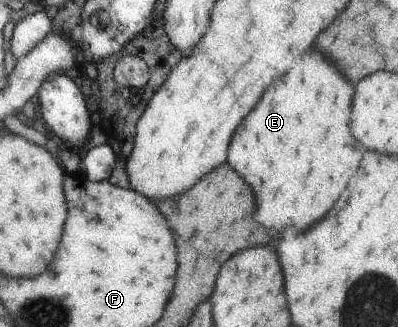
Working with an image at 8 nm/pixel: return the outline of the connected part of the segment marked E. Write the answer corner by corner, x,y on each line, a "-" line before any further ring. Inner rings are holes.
306,52
302,56
299,56
294,60
294,64
290,67
290,70
286,74
282,74
282,78
278,78
276,82
267,90
264,90
262,98
258,100
256,106
250,111
250,114
246,115
246,118
237,124
233,130
231,140
227,146
227,160
226,162
232,166
236,174
243,178
243,181
248,184
254,198
256,198
256,214
254,214
254,220
262,226
268,228
270,234
278,234
284,226
294,226
296,230
304,230
308,228
312,222
316,222
320,216
326,214
326,210
330,210
330,206
336,202
336,198
340,196
342,188
346,186
346,182
352,178
354,170
358,168
358,162
360,162
360,156
362,156
362,148
358,146
358,143
350,136
350,127
348,126
348,114
350,111
350,102
352,99
352,84
342,78
338,74
337,70
334,70
334,66
331,66
330,62
326,60
319,52

